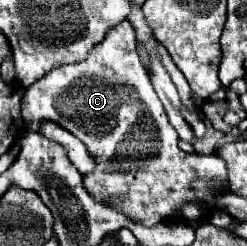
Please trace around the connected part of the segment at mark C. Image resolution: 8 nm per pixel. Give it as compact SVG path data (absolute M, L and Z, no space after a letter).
M128 21L112 27L112 31L108 31L108 35L104 37L104 43L96 45L88 53L88 59L74 65L56 67L48 71L46 77L40 77L36 83L28 85L24 93L22 115L28 131L38 133L44 121L52 121L76 135L96 157L94 173L84 177L88 193L96 201L112 199L110 207L130 215L144 227L174 219L174 211L186 201L194 201L202 209L208 209L208 201L214 199L214 195L228 191L226 165L220 157L188 155L178 149L178 135L168 123L164 107L136 53L136 33Z

